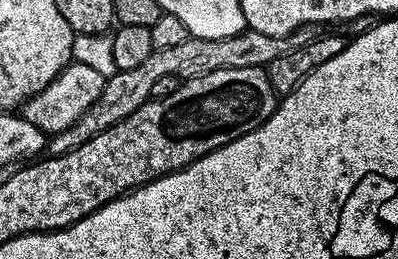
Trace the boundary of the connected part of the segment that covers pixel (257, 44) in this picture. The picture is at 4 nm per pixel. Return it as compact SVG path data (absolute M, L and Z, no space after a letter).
M307 23L305 27L291 31L282 39L270 37L270 33L258 33L251 29L245 29L234 37L218 37L217 39L190 37L186 41L182 41L182 45L173 45L170 49L153 49L150 57L146 57L146 61L142 61L142 65L136 66L135 69L117 71L115 75L107 76L98 101L94 101L94 105L90 105L90 109L86 109L86 113L82 113L82 117L78 117L78 121L74 121L74 125L70 125L70 129L53 135L47 140L47 154L54 156L70 153L74 149L78 149L78 145L86 145L86 141L90 141L90 137L98 137L98 133L102 133L106 129L118 125L118 121L130 117L130 113L134 113L134 109L138 109L152 98L150 89L153 88L158 77L171 76L183 81L206 73L214 73L218 69L250 69L251 67L264 69L267 68L270 61L274 61L274 57L282 57L282 53L286 53L290 49L310 45L310 41L314 41L321 34L321 28L317 24Z

